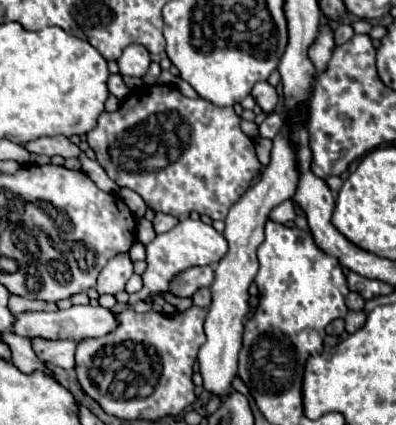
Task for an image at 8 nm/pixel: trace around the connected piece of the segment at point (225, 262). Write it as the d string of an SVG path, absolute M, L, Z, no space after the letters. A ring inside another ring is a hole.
M280 132L274 138L272 148L272 160L260 174L258 182L248 188L248 192L230 208L226 216L226 230L224 238L228 240L228 254L218 262L214 272L214 284L212 290L212 306L208 308L208 316L204 322L206 342L202 344L198 352L200 362L200 374L204 378L204 390L226 398L232 390L232 380L238 370L238 352L242 350L242 330L244 330L244 318L250 312L250 294L248 286L254 282L254 274L258 274L258 258L256 248L262 244L264 238L264 224L266 216L272 208L282 204L284 200L292 198L296 192L298 182L298 170L296 170L296 156L294 148L286 136L286 132Z

